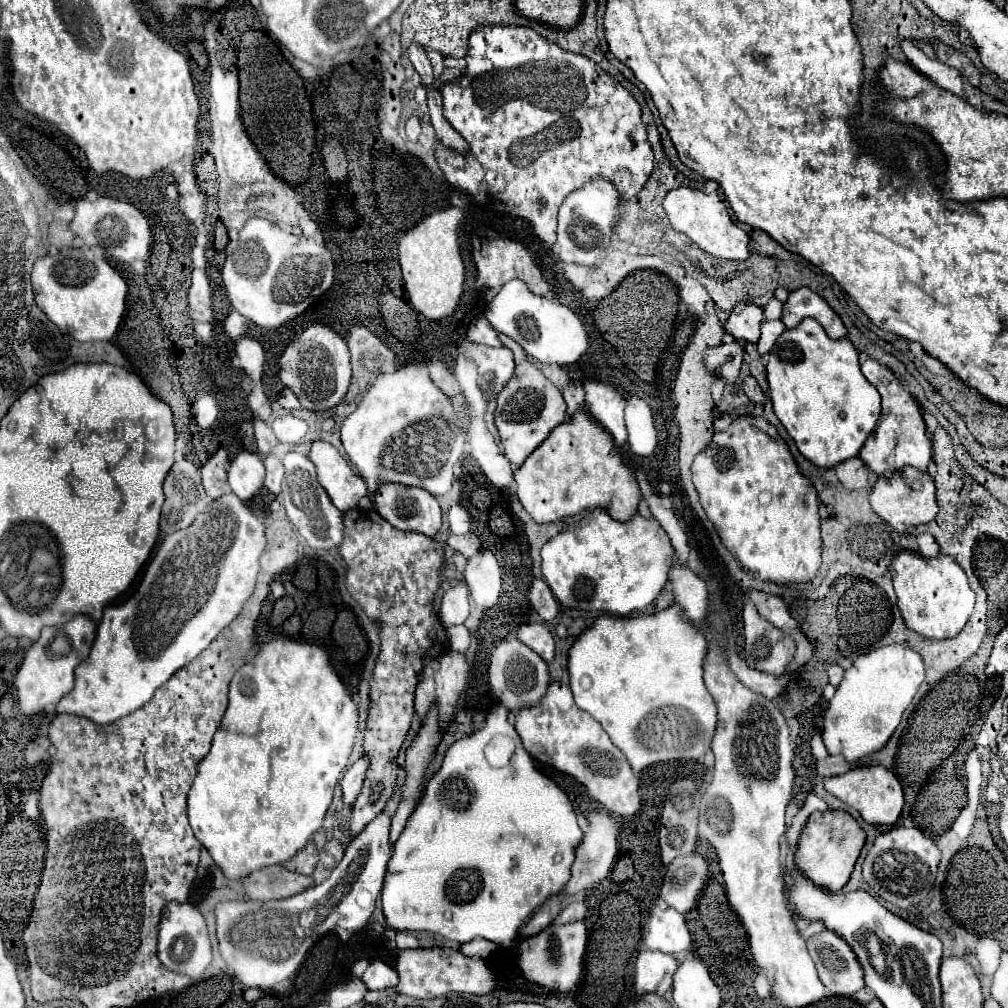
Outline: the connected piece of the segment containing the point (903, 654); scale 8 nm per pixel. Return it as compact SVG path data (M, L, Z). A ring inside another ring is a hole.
M894 643L860 655L844 673L824 716L821 737L828 753L842 755L854 765L862 757L880 751L898 727L904 709L910 705L922 681L924 661L906 645Z

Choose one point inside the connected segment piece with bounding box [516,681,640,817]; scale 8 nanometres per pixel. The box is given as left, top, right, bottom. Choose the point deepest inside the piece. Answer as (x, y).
(555, 732)

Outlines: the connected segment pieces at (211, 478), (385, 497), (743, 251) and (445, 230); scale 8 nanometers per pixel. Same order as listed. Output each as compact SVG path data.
M218 449L208 463L202 467L202 485L206 489L206 493L212 499L218 499L224 493L226 487L226 471L228 471L230 459L228 453L224 449Z
M378 483L378 489L374 493L374 503L376 503L376 511L392 527L402 529L402 531L418 531L428 537L434 537L442 525L440 505L436 497L420 487L408 487L408 485L398 485L398 483Z
M678 187L668 191L664 199L664 211L672 223L672 227L684 235L688 235L700 249L708 251L720 259L746 259L750 255L748 249L748 233L732 223L724 201L720 201L718 193L704 193L690 187Z
M448 207L440 209L426 219L422 219L418 225L408 229L398 239L398 255L400 265L404 271L404 295L406 301L422 313L426 319L444 319L448 317L464 287L464 263L458 247L458 227L464 223L464 209Z

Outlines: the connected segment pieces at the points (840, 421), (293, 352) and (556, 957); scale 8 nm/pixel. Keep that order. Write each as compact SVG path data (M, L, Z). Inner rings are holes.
M804 319L796 329L784 331L772 351L768 353L766 377L770 385L770 399L776 417L786 427L788 435L796 441L798 451L818 467L830 469L836 463L842 463L850 457L856 457L876 427L880 417L880 393L878 389L868 383L868 379L860 371L858 351L854 345L844 337L832 341L818 321Z
M326 325L308 327L298 341L286 347L280 359L280 379L294 391L304 409L326 411L336 407L350 385L350 353L346 341Z
M582 921L544 929L524 939L524 943L520 943L516 951L518 967L522 969L524 977L532 983L538 983L548 989L558 989L562 993L574 993L582 979L582 969L584 969L582 957L584 957L586 943L588 943L588 935L586 935L586 927Z

